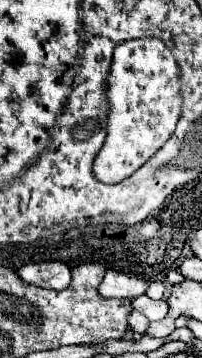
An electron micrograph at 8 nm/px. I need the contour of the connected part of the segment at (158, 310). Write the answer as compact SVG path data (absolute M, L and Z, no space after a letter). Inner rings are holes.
M145 294L143 296L137 296L131 300L131 306L133 310L139 310L141 314L145 314L149 320L161 320L165 314L167 314L167 302L165 300L151 300L147 298Z

